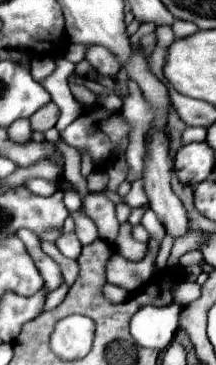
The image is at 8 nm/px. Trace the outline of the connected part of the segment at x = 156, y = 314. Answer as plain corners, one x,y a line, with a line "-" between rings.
142,305
136,315
132,317
130,335
134,337
136,345
148,347
148,349
166,349
178,329
178,315
182,307
180,305

